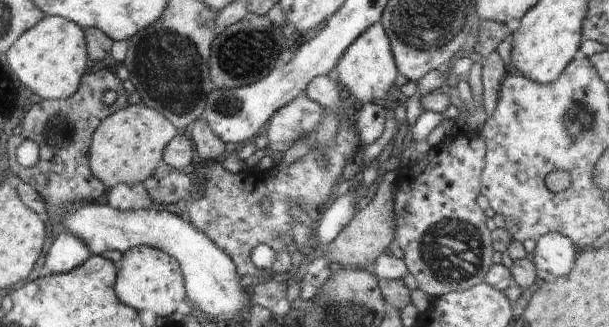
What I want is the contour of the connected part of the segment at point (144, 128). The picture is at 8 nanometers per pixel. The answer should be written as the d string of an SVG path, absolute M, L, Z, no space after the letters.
M143 104L128 105L124 109L118 109L118 111L110 113L106 119L102 119L91 139L90 165L92 172L106 185L107 190L118 183L143 183L154 174L154 169L163 161L164 149L178 133L174 125L156 109L151 109Z

